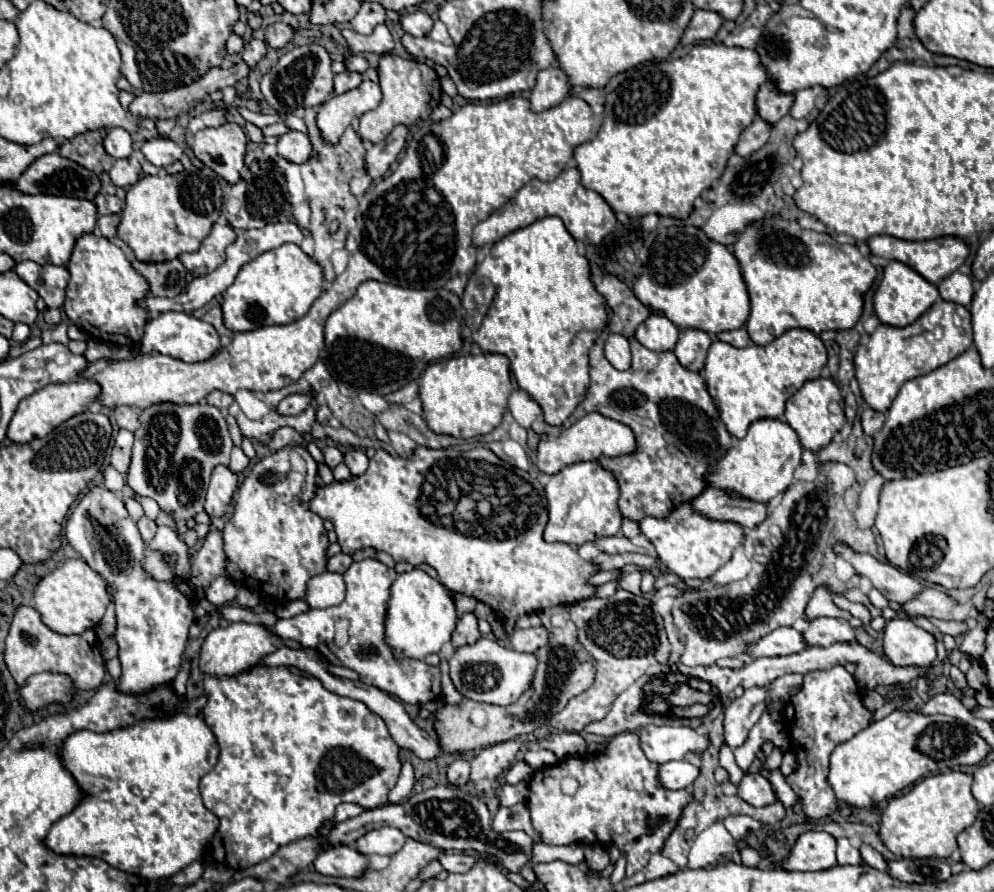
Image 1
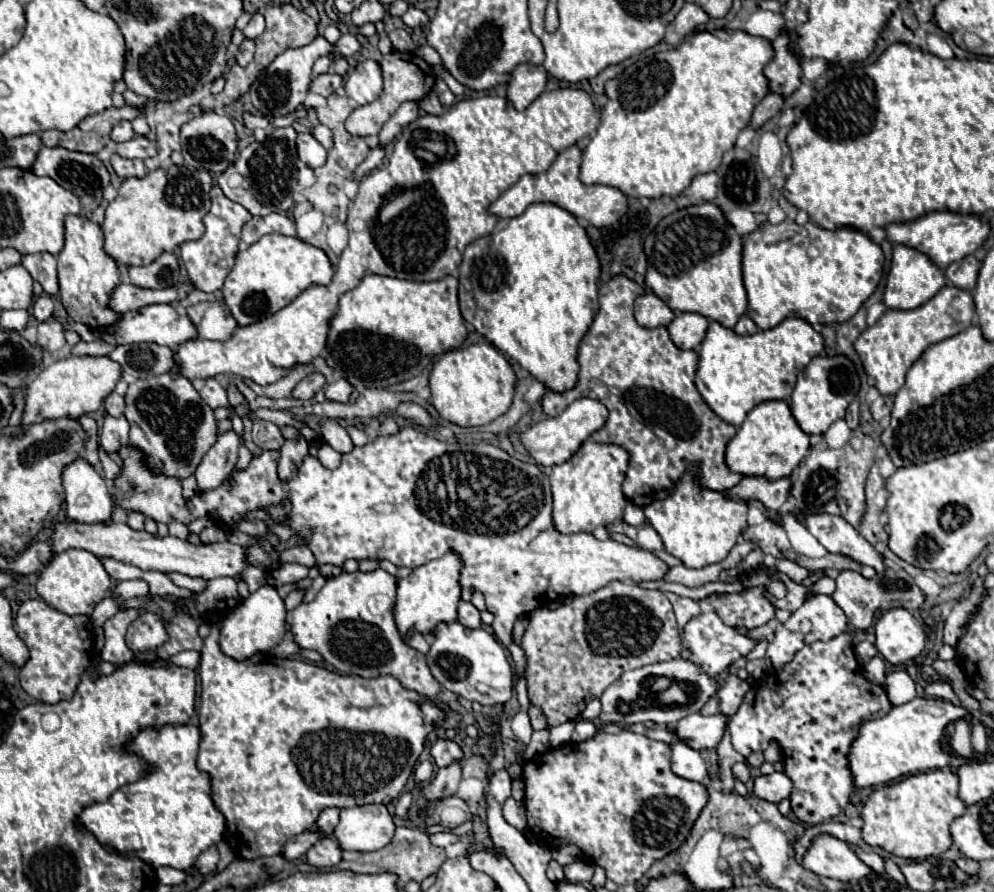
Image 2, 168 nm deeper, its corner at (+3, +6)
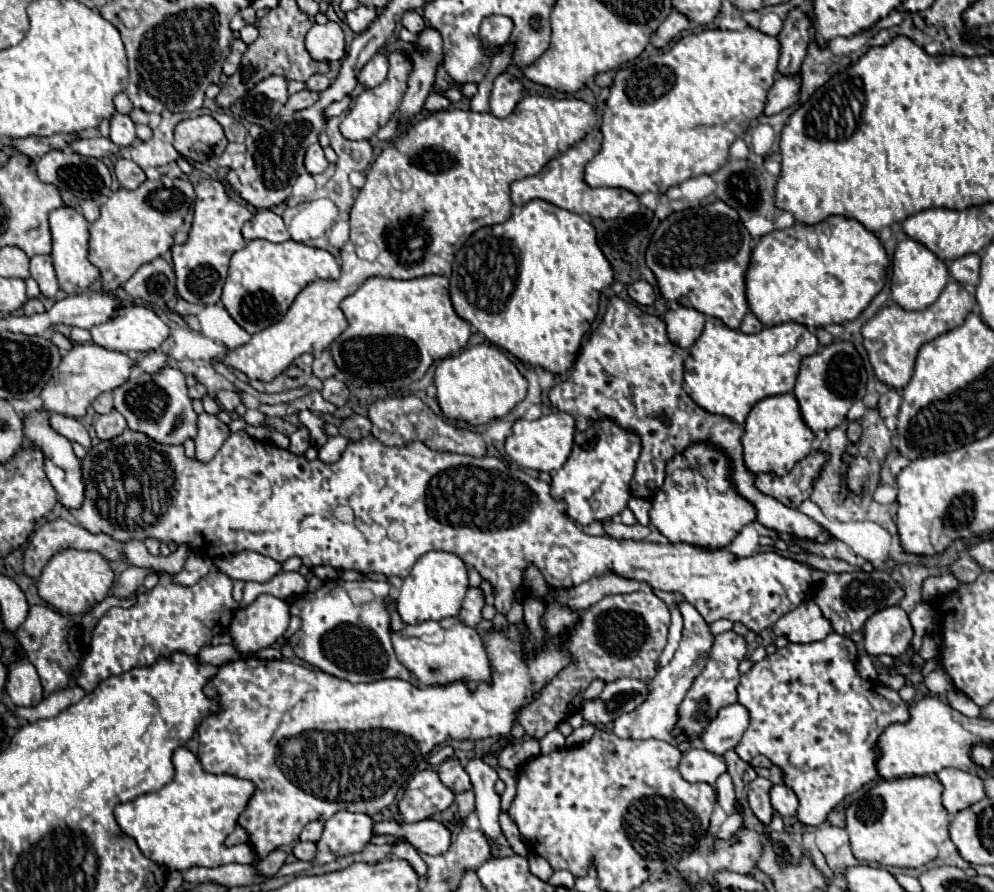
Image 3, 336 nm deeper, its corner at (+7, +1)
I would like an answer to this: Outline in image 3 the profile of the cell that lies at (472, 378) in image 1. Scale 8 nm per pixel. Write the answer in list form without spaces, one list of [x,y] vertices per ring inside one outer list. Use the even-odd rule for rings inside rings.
[[[489,344],[471,346],[441,360],[435,370],[435,386],[443,414],[447,418],[465,420],[471,426],[507,416],[527,394],[527,380],[517,366],[497,346]]]

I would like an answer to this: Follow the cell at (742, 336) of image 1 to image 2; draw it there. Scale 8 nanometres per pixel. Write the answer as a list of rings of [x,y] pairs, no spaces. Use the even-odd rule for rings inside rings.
[[[743,315],[741,319],[739,319],[739,323],[735,325],[735,329],[733,329],[737,335],[753,335],[753,333],[757,333],[759,331],[759,327],[747,317],[747,315]]]

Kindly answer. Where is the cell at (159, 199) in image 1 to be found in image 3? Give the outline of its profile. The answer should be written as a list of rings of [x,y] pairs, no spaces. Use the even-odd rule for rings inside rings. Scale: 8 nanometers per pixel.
[[[145,180],[137,190],[119,188],[111,198],[99,208],[99,218],[89,226],[89,262],[99,268],[101,284],[105,292],[113,292],[123,286],[139,266],[163,256],[173,244],[183,244],[187,240],[191,220],[193,220],[195,190],[189,180]]]

